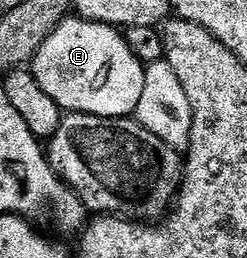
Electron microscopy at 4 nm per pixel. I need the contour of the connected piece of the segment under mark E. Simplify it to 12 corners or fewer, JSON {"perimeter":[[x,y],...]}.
{"perimeter":[[63,20],[32,61],[70,114],[137,113],[145,67],[110,24]]}

